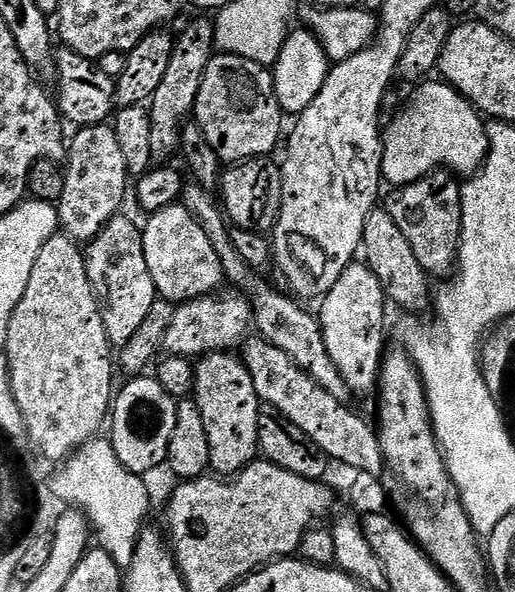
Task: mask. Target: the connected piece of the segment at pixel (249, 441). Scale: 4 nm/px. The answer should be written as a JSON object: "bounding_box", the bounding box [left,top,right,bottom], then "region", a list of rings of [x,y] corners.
{"bounding_box":[191,351,263,475],"region":[[[222,351],[207,353],[200,358],[195,365],[195,383],[191,397],[199,407],[199,415],[203,415],[203,427],[207,430],[207,443],[211,446],[210,470],[217,475],[232,475],[250,465],[259,453],[257,447],[259,411],[263,403],[257,397],[255,383],[251,383],[251,375],[242,363],[240,356],[229,351]]]}

